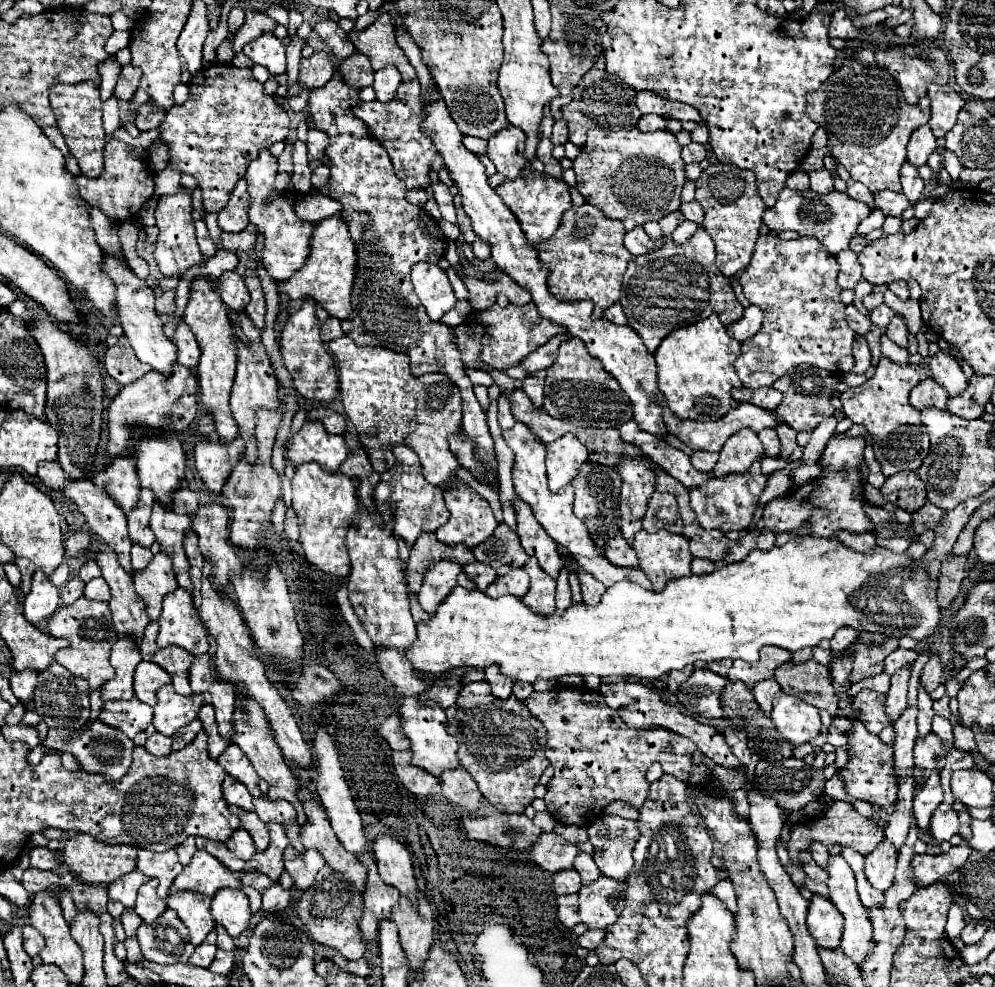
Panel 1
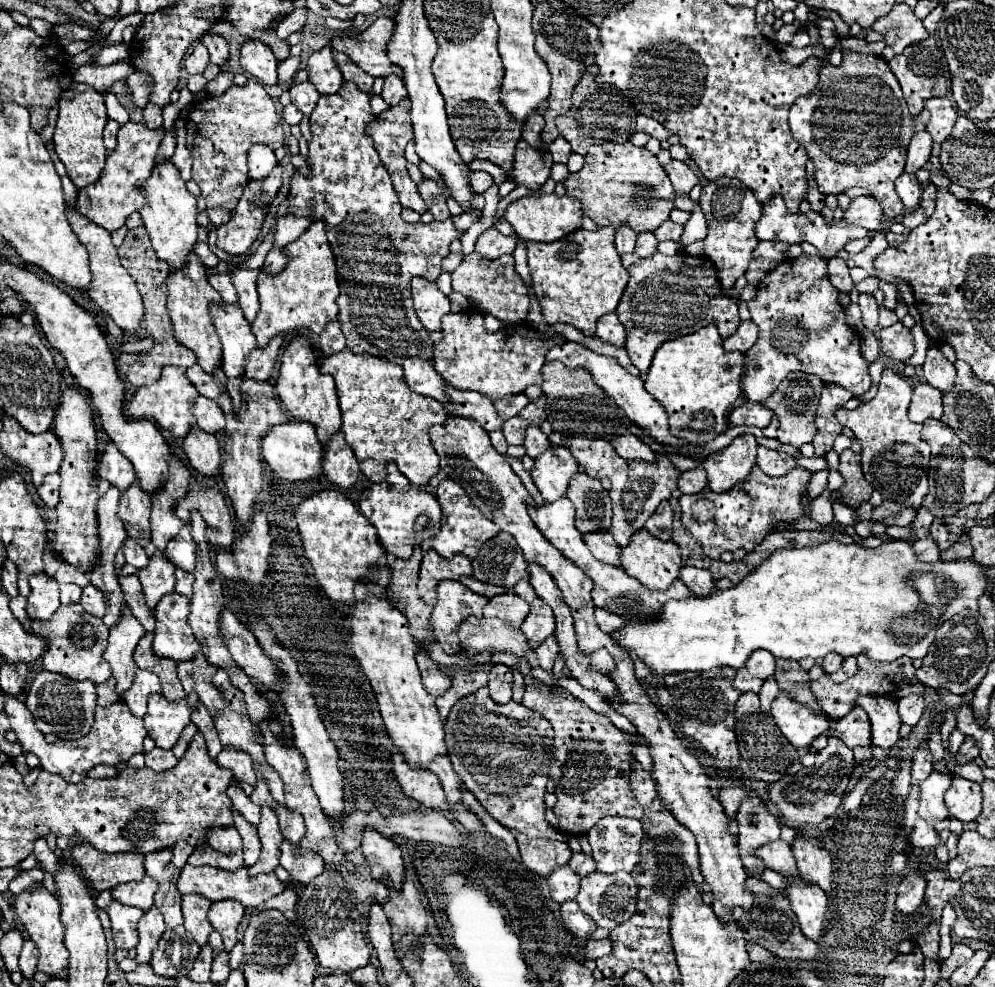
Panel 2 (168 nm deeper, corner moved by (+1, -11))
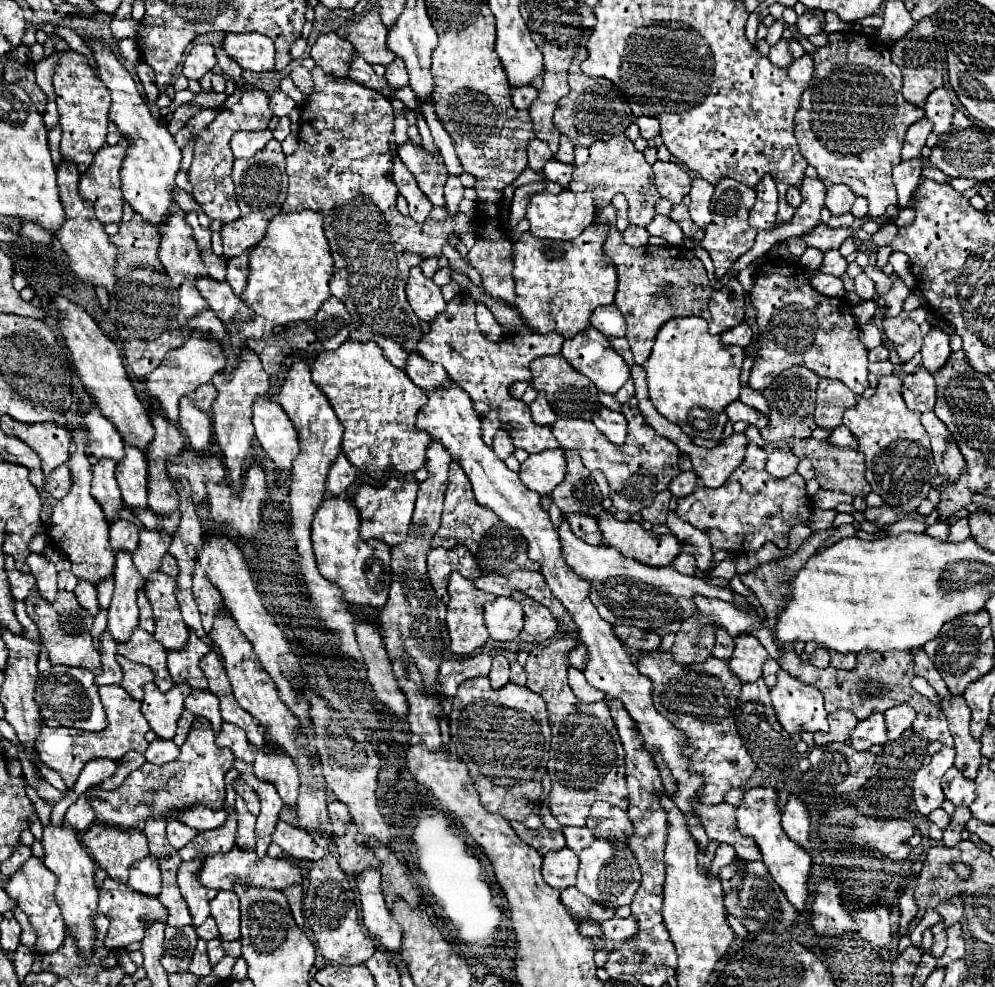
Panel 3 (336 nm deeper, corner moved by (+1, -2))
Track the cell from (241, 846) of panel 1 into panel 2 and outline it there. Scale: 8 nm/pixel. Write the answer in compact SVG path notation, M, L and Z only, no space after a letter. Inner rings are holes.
M218 827L218 829L210 829L206 835L206 843L212 845L214 849L222 851L222 853L234 853L240 851L240 835L236 833L236 829L230 827Z

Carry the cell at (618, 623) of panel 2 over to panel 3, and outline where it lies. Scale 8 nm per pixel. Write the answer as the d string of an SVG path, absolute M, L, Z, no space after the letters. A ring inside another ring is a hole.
M614 624L614 634L616 638L622 640L622 644L626 644L628 648L640 650L640 652L652 652L658 650L660 646L660 636L636 626L628 626L628 624Z

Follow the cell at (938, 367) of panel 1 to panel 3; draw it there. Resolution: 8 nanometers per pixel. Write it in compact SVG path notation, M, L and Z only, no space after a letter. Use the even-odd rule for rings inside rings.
M932 328L922 342L922 364L928 372L938 372L948 356L950 356L950 344L948 344L948 334L940 332L938 328Z

